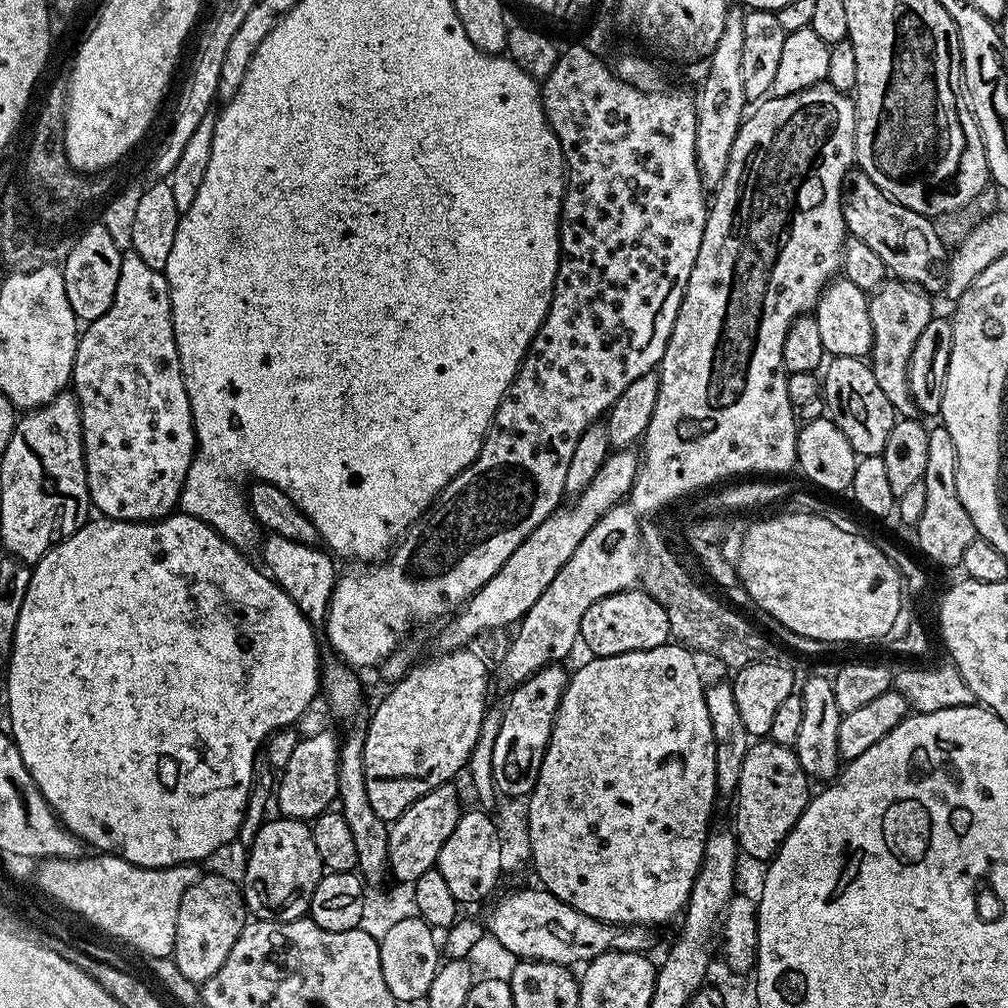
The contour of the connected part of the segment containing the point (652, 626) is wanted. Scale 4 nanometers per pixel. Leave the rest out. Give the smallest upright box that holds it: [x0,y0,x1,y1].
[579,586,672,657]

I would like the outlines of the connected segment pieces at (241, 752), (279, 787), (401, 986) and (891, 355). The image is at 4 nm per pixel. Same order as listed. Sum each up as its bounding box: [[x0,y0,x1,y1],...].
[[8,514,321,868],[274,732,341,822],[380,917,442,1002],[868,278,934,418]]

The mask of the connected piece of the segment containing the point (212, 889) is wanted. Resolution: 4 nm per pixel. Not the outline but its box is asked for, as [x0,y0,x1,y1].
[171,875,249,985]

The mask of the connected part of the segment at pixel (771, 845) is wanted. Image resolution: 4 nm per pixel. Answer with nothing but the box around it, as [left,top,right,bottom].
[734,738,810,861]

